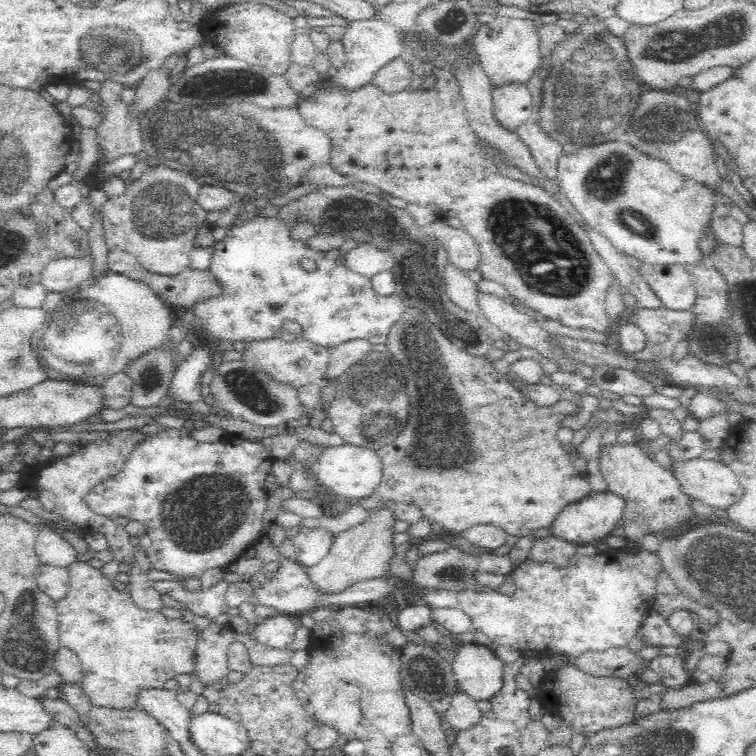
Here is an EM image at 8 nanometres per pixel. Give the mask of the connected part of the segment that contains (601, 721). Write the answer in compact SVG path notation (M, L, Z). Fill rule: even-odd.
M564 664L560 670L546 673L541 687L540 700L545 709L559 714L567 723L571 723L574 732L583 730L588 736L634 721L635 708L639 703L632 697L632 686L625 678L590 674L574 664Z

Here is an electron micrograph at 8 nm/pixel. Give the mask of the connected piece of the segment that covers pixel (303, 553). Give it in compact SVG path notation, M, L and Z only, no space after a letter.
M300 527L293 538L294 559L306 567L318 564L332 548L335 535L324 528Z

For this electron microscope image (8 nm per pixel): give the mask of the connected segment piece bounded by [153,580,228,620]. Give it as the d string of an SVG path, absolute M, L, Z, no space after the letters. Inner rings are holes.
M224 580L208 589L190 590L180 581L154 581L154 588L162 595L168 594L190 608L197 619L212 620L224 612L226 586Z

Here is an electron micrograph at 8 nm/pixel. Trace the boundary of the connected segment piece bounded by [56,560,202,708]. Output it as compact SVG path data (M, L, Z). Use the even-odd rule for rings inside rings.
M74 561L67 566L70 569L70 586L69 591L64 598L56 601L57 609L57 633L59 636L59 644L63 644L68 648L71 648L79 656L82 669L82 678L80 685L84 690L84 696L88 698L88 702L92 704L92 707L110 707L110 708L135 708L138 707L134 694L138 692L138 688L163 688L164 683L178 674L195 673L196 666L196 651L198 646L198 639L202 629L199 628L196 620L184 620L180 618L168 618L161 610L146 610L146 608L140 608L136 602L132 599L132 595L129 592L121 592L120 589L116 589L100 571L86 561Z

